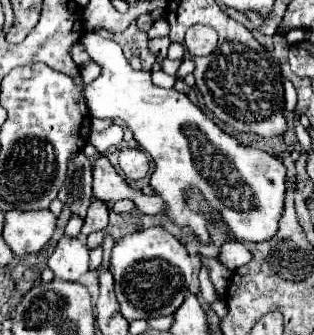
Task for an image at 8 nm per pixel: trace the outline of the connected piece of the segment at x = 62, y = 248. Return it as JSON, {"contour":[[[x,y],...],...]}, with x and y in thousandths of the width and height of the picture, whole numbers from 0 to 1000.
{"contour":[[[191,710],[172,758],[153,770],[153,800],[185,836],[248,842],[280,812],[280,740],[248,710]]]}

